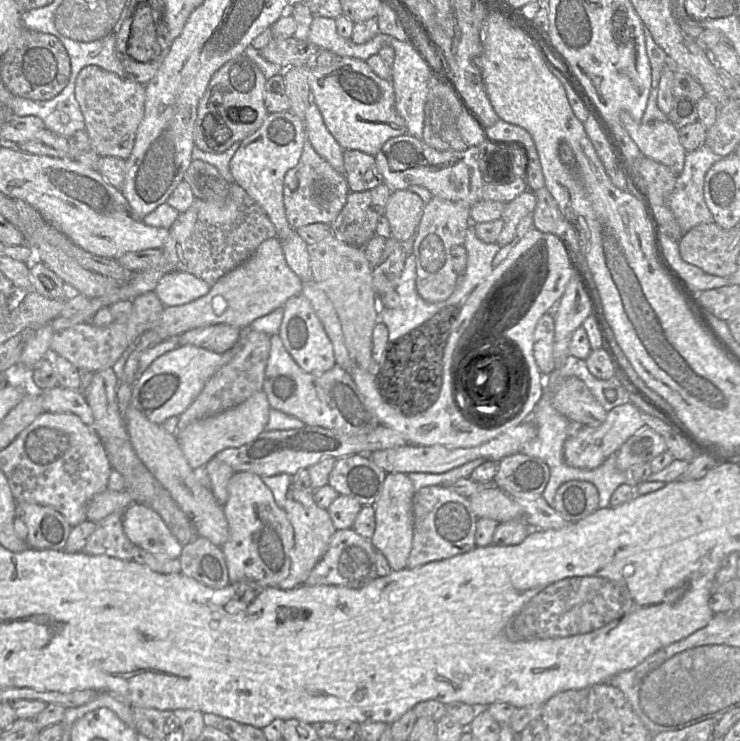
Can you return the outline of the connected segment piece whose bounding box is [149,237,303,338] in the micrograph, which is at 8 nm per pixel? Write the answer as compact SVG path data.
M270 238L246 262L214 283L206 295L181 306L164 307L149 330L164 330L166 338L177 338L188 330L215 324L249 328L255 319L283 308L288 299L299 295L302 284L285 260L281 240Z

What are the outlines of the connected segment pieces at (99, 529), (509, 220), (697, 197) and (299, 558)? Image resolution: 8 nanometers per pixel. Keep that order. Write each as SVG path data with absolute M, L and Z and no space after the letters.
M116 511L97 522L82 552L89 555L107 555L121 560L132 560L134 544L123 530L123 513Z
M526 190L506 204L501 217L503 228L497 239L500 246L512 242L516 236L516 228L520 220L529 214L533 214L536 207L536 195L534 192Z
M705 144L685 156L684 168L669 199L669 208L683 235L699 224L714 222L703 189L706 173L720 158Z
M291 486L283 509L294 530L294 546L291 551L289 574L277 587L290 590L305 584L314 566L326 553L336 529L327 509L321 508L315 503L313 491L301 490Z

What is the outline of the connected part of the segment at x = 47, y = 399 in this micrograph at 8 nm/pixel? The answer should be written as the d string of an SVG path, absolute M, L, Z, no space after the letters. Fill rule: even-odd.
M56 385L43 391L42 396L44 412L72 413L93 428L92 409L80 389L70 389Z

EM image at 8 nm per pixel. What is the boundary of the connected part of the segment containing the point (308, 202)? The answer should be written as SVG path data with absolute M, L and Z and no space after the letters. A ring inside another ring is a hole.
M305 140L298 164L290 169L283 184L283 200L287 220L293 229L314 223L332 224L343 209L350 193L344 173L336 171Z

